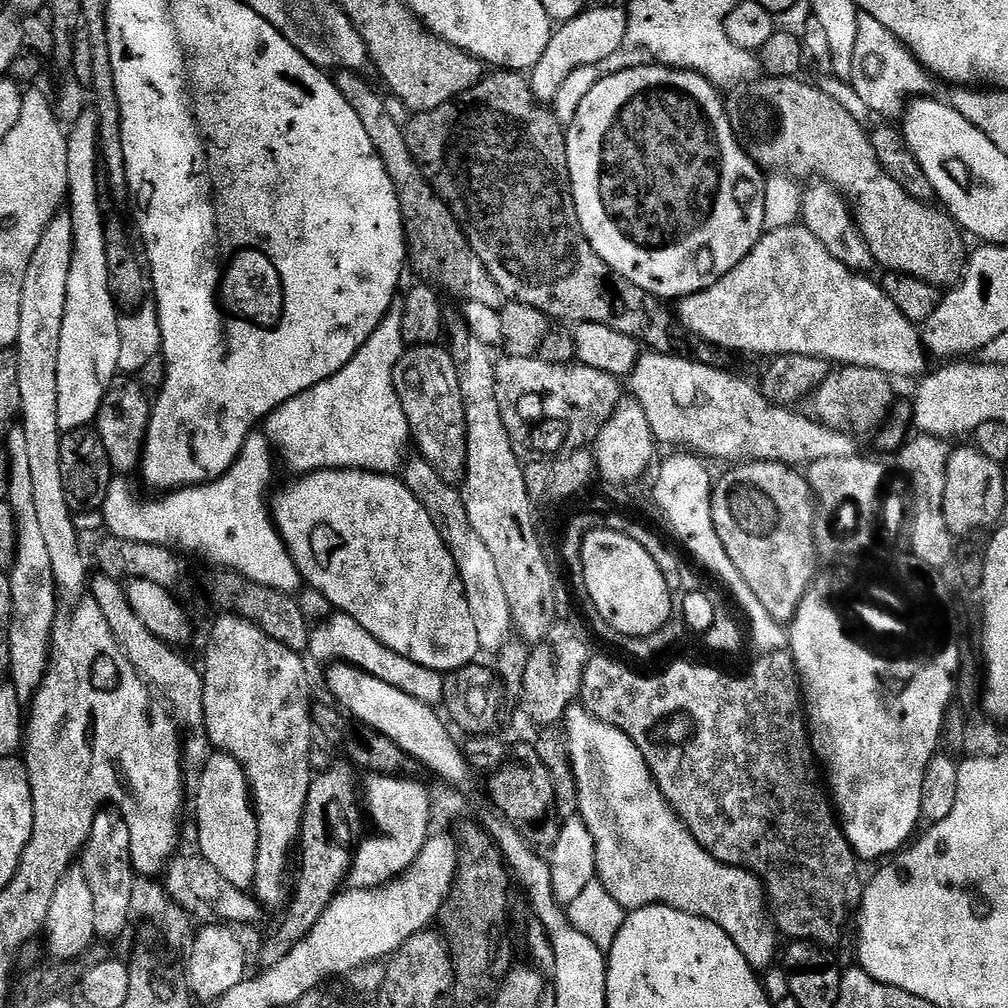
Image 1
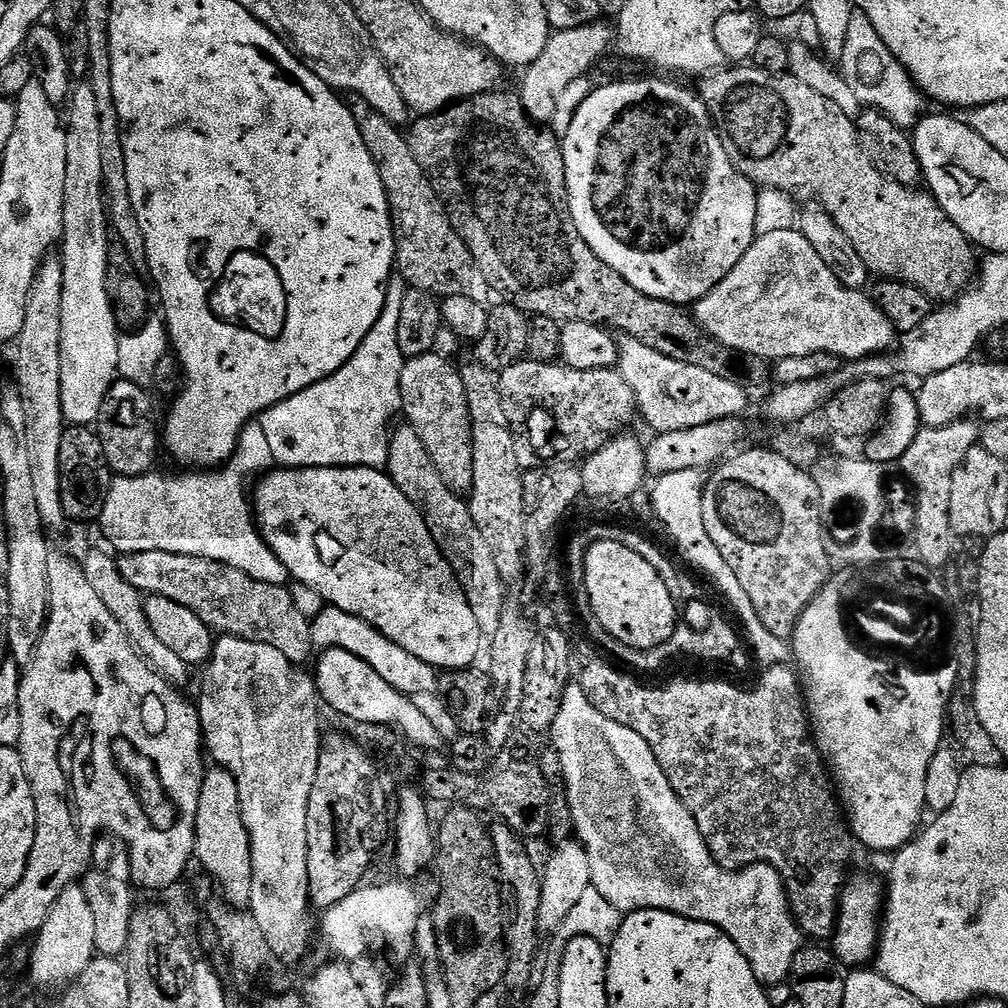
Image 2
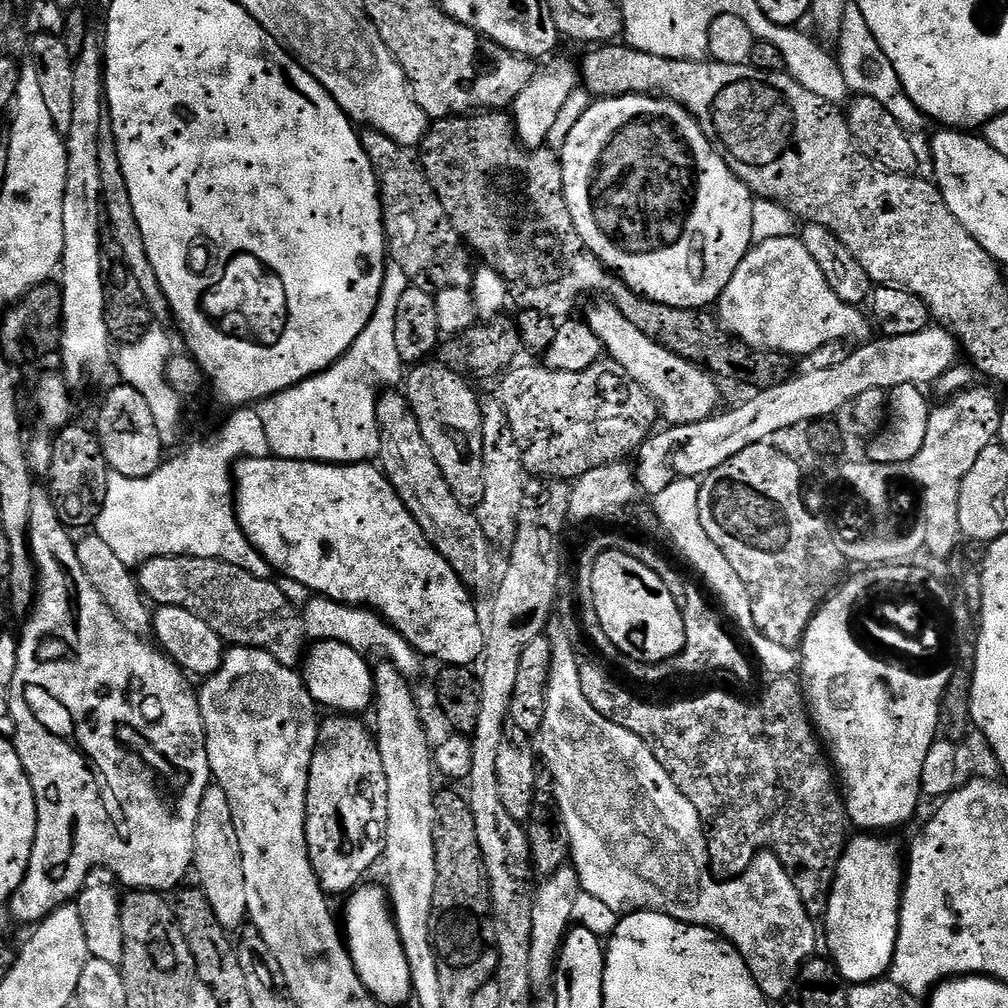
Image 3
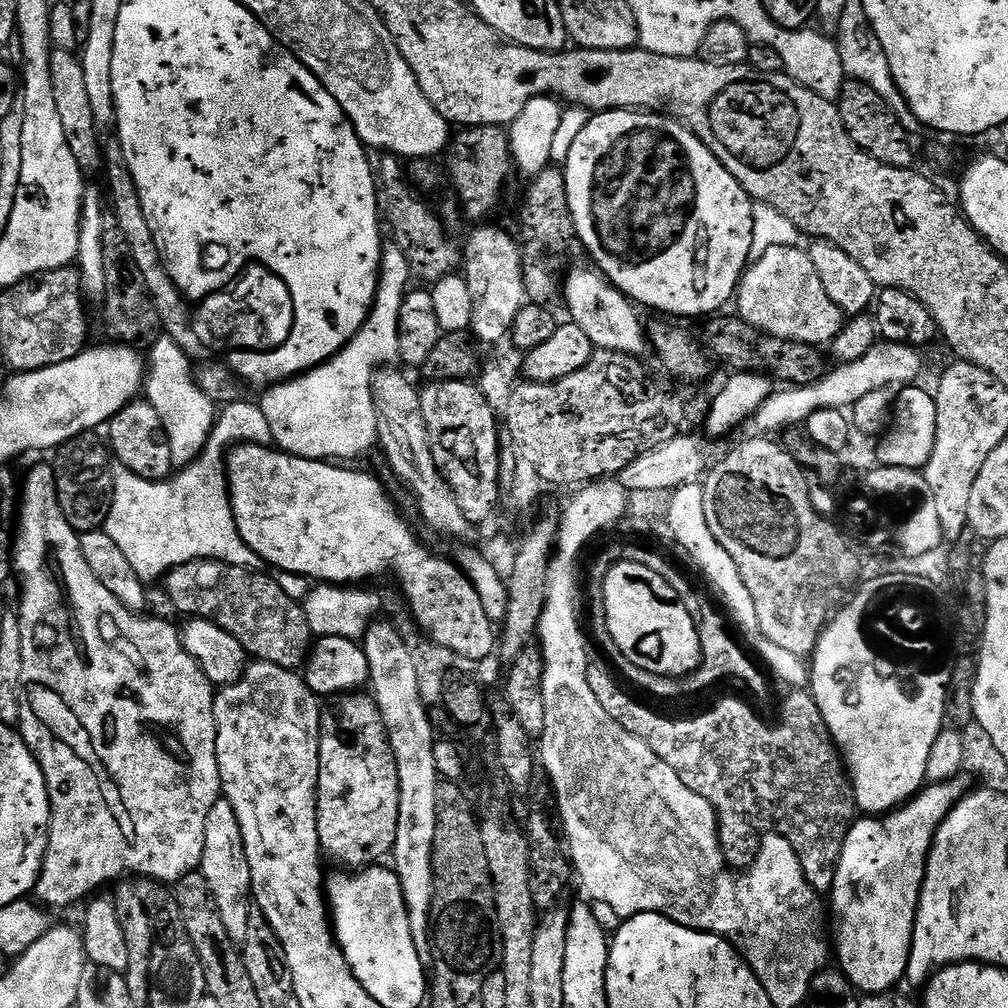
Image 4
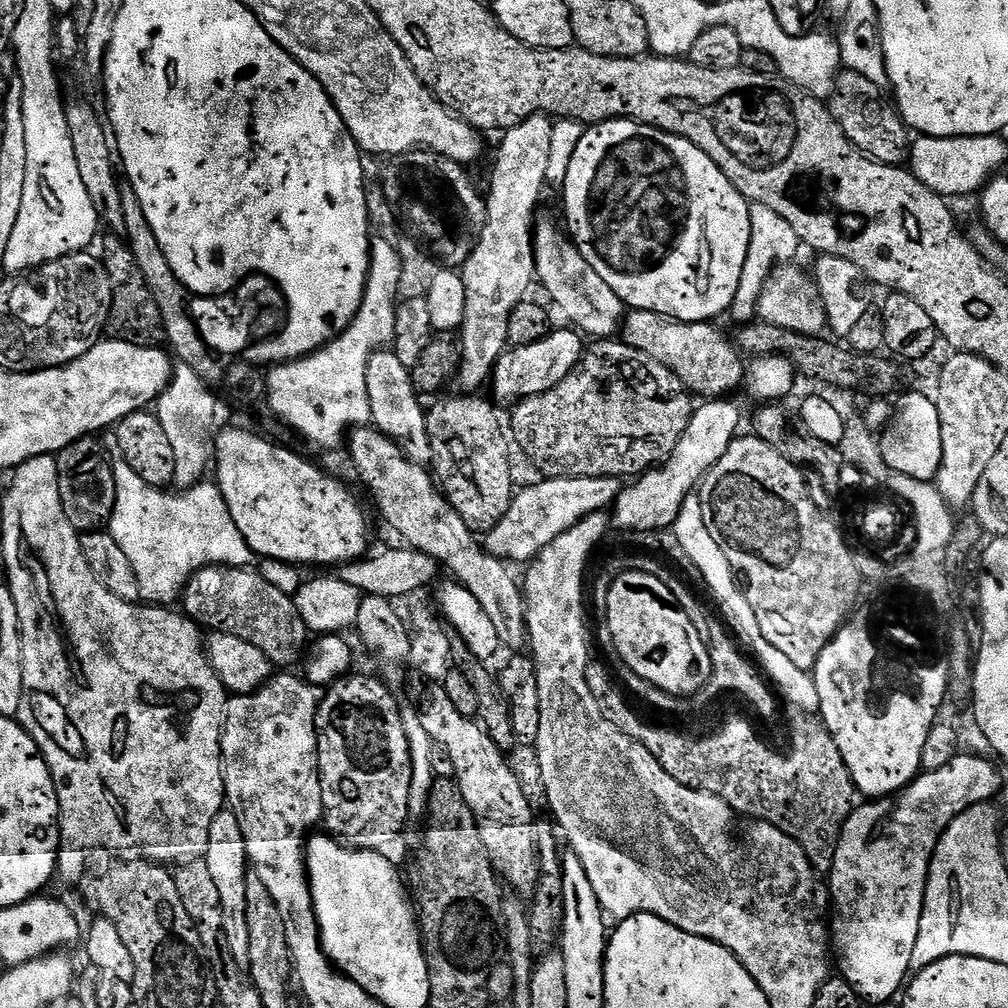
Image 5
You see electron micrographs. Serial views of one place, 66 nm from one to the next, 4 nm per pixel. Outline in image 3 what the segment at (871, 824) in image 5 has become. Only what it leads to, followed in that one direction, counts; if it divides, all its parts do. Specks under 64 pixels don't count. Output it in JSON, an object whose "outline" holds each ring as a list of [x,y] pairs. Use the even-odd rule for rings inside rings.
{"outline":[[[860,834],[860,837],[849,839],[848,847],[845,848],[842,858],[840,859],[840,866],[836,871],[836,880],[832,883],[832,897],[829,900],[828,911],[823,917],[822,924],[828,927],[828,952],[833,964],[840,972],[840,977],[844,979],[849,985],[855,986],[857,984],[873,984],[875,980],[885,979],[892,971],[892,963],[895,960],[896,943],[900,938],[900,912],[901,901],[904,898],[904,889],[906,887],[906,864],[903,860],[900,861],[900,852],[888,840],[883,840],[885,837],[880,834]]]}

